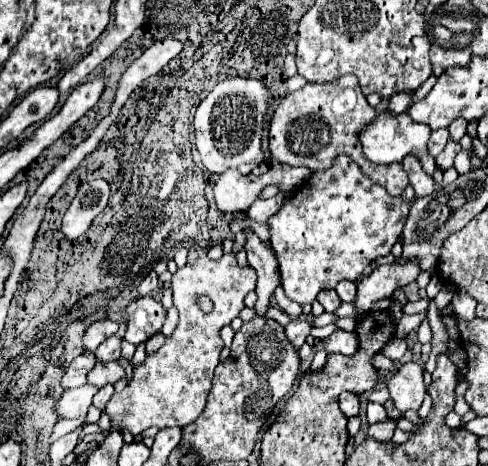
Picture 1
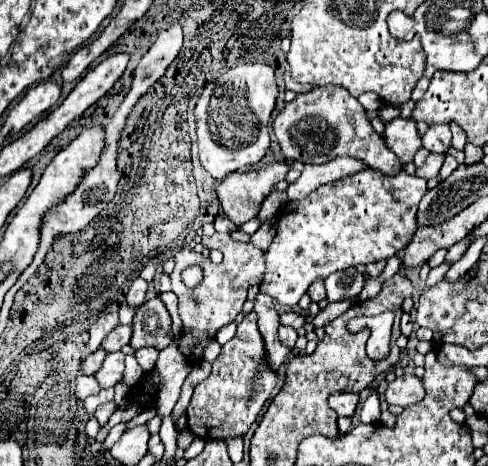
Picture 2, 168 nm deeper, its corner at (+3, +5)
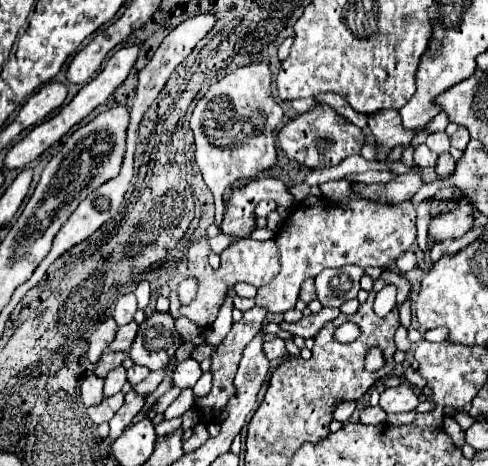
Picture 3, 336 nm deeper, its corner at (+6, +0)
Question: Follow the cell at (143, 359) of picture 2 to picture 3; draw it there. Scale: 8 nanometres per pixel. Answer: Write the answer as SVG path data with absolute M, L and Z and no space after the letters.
M133 365L131 369L127 369L127 381L135 387L137 383L141 383L145 377L149 375L149 369L147 367L139 367L139 365Z

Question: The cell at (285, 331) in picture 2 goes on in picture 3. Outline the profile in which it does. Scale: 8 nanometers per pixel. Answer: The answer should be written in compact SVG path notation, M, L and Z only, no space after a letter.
M275 337L273 341L267 341L267 343L263 345L263 353L265 353L265 357L267 357L269 361L283 357L283 355L285 355L285 341L279 339L279 337Z

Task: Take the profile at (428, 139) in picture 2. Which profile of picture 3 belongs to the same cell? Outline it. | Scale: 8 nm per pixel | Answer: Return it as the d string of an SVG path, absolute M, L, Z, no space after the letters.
M431 133L429 137L427 137L427 143L425 143L431 151L437 151L437 153L445 153L445 151L449 151L449 137L447 137L447 133Z

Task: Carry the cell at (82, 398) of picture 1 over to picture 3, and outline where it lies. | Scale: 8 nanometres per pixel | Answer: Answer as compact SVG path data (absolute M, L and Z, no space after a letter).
M95 373L87 375L81 383L81 399L87 407L99 405L103 401L103 379L97 377Z

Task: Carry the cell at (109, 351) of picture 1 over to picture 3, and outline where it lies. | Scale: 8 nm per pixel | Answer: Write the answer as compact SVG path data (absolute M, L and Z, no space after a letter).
M135 321L127 323L125 327L119 327L117 337L115 337L113 343L109 345L109 351L129 351L129 347L131 347L137 331L139 331L139 325L137 325Z

